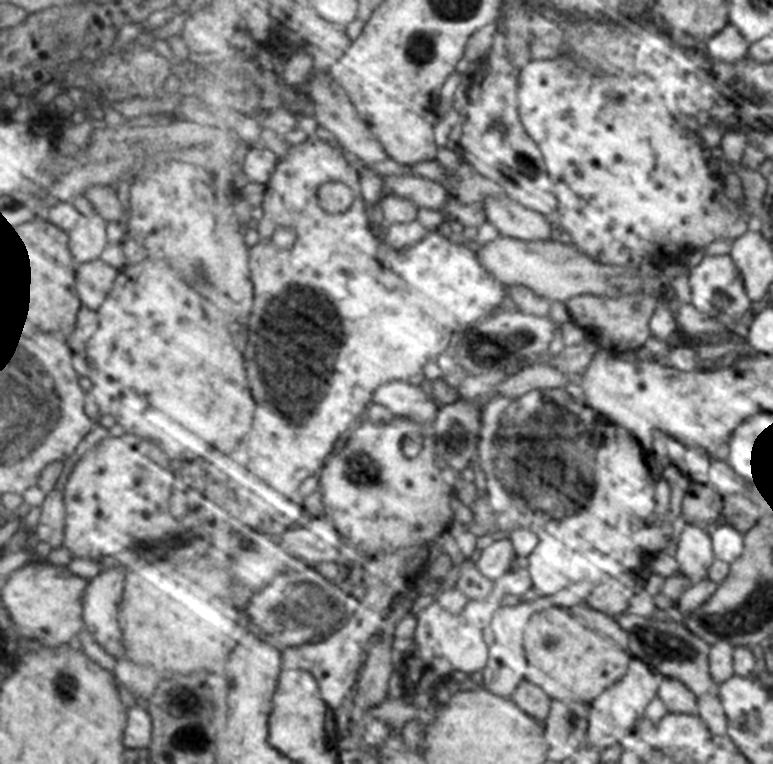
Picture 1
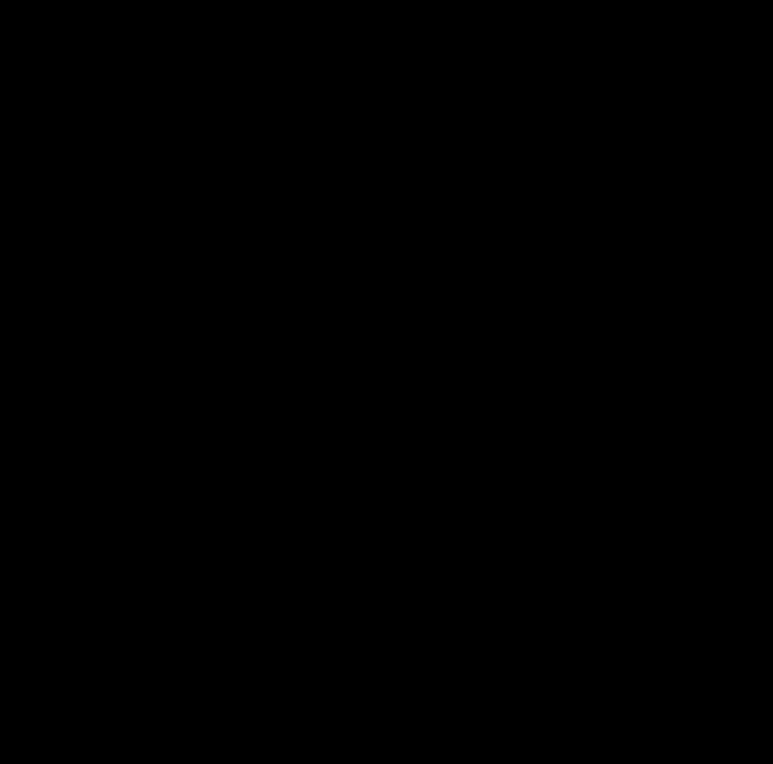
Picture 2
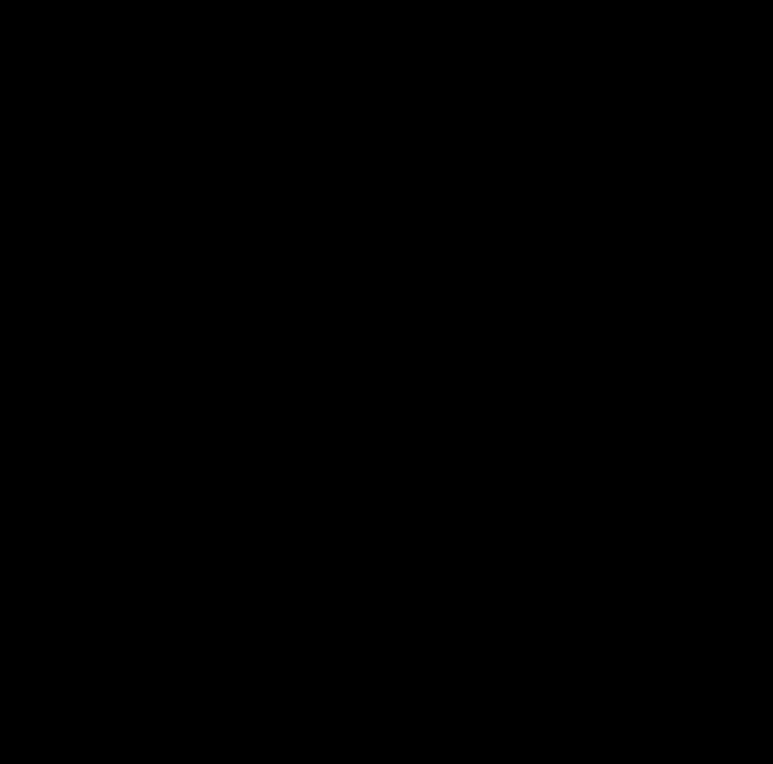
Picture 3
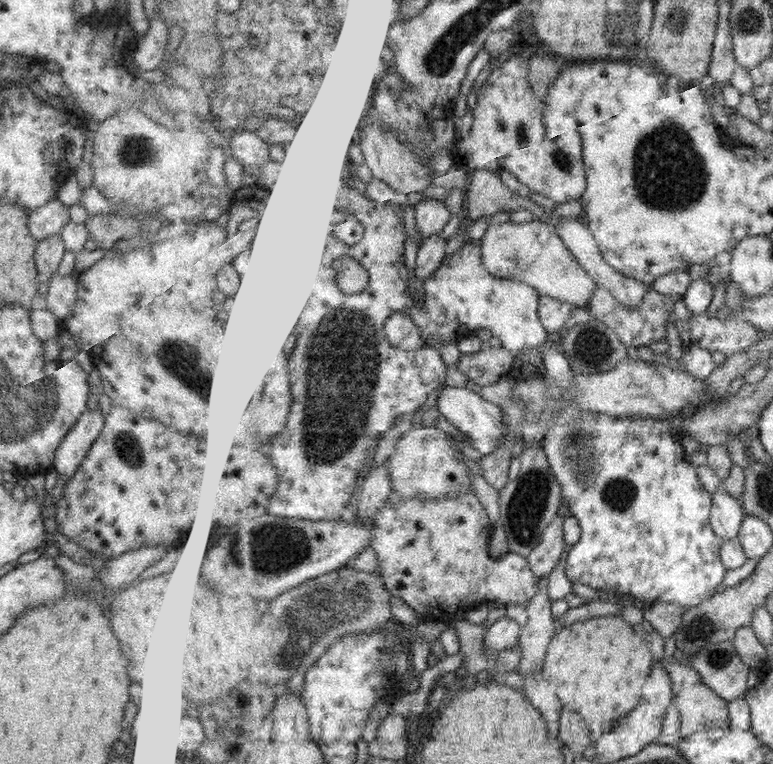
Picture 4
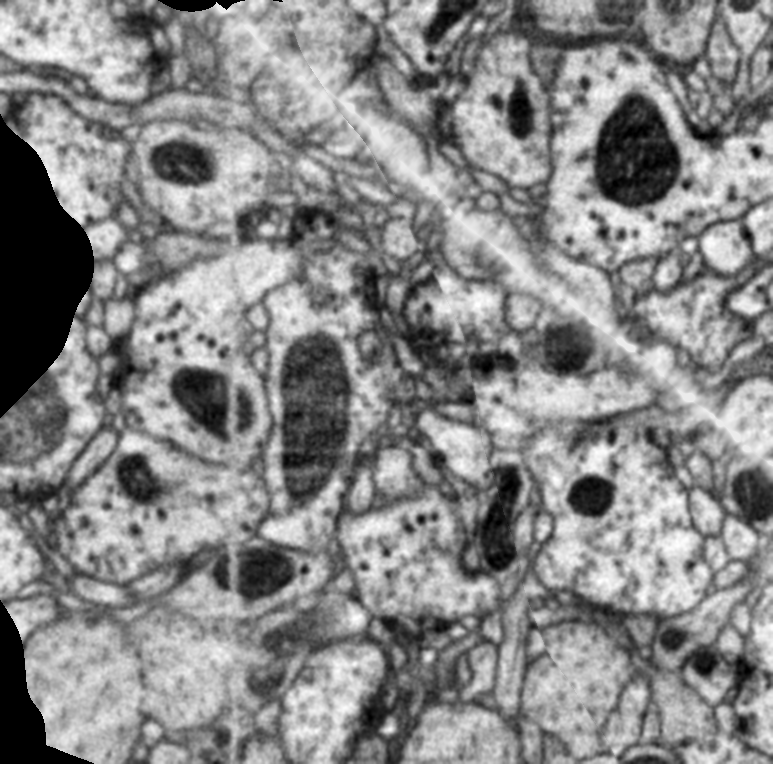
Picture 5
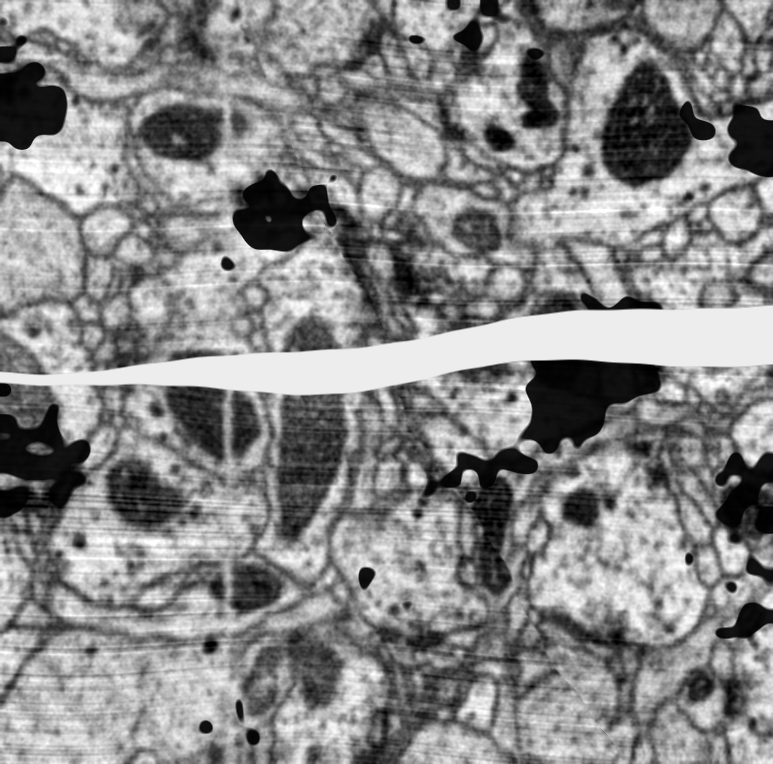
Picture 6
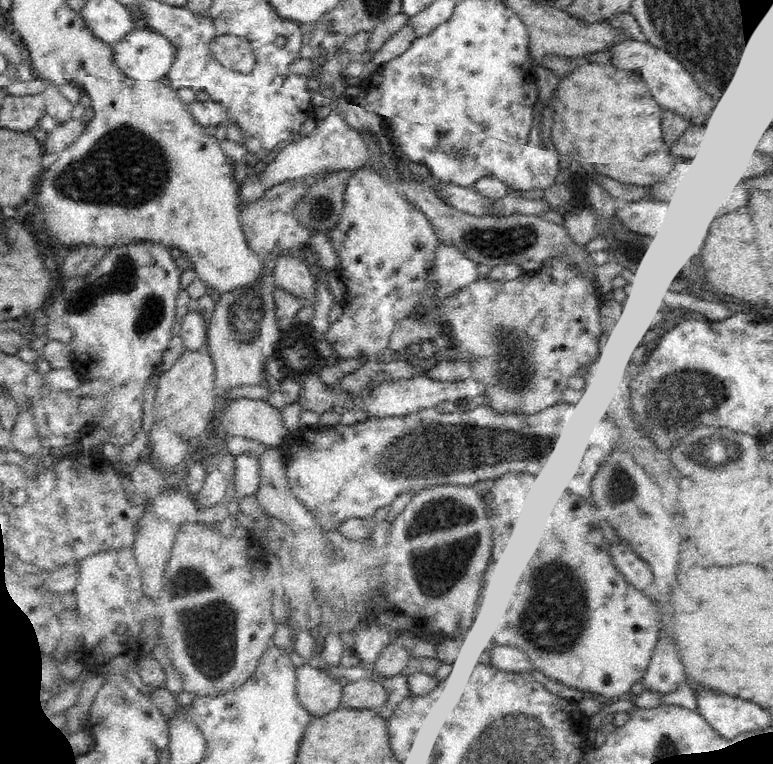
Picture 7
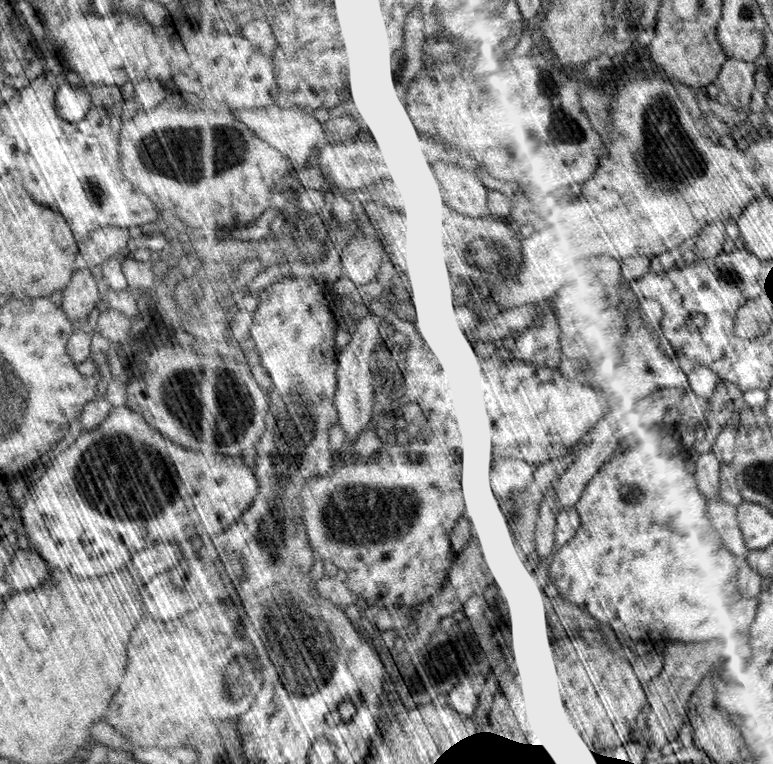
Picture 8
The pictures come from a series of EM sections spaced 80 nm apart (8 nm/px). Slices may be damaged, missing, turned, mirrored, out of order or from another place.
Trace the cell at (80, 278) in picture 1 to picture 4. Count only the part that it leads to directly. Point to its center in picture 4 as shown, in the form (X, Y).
(61, 291)

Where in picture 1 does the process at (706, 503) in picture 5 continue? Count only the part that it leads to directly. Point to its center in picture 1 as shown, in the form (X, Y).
(695, 555)

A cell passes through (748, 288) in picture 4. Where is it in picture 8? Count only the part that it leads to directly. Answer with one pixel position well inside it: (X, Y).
(768, 228)

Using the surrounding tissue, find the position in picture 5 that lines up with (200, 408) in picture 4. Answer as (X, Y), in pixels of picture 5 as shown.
(212, 436)

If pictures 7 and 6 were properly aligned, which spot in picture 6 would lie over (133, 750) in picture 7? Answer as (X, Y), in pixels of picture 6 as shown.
(96, 26)

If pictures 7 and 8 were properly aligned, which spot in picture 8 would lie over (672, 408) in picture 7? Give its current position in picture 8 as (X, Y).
(293, 642)

